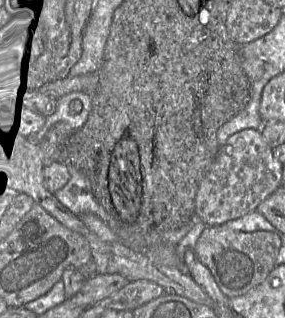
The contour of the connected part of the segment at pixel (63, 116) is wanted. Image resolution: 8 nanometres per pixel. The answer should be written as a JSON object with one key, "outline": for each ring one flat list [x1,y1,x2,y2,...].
{"outline":[[71,92,57,100,56,111,46,118,43,128,36,134,34,141,39,144,47,132,57,123,66,122,74,130,80,129,91,111,91,97,85,92]]}

